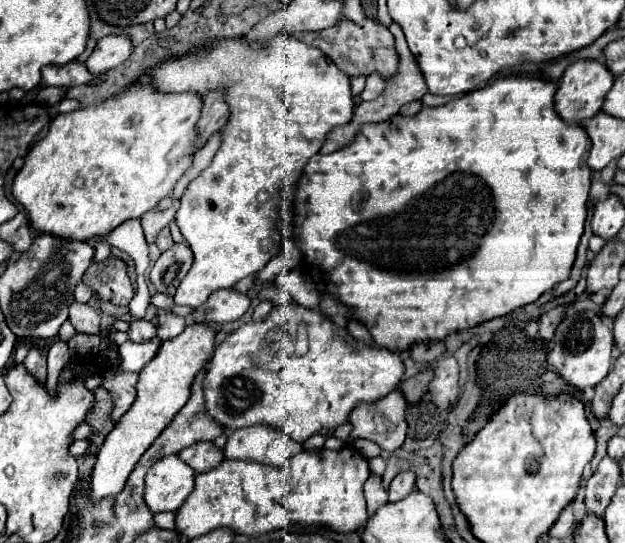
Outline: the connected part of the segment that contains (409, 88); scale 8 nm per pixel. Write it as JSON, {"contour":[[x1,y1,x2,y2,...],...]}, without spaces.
{"contour":[[392,22,390,32,392,32,394,38,396,38,396,50,398,50,398,56,400,56,400,70,398,70,398,76,396,76,394,80,388,80,388,82,386,82,386,90,382,92,382,96,378,96,378,98,372,100,372,102,360,102,360,104,356,106,356,110,354,110,354,118,350,120,350,124,338,128,338,132,336,132,338,138,342,138,342,140,346,140,346,142,350,142,350,140,356,136,356,132,360,130,360,126,364,126,364,124,384,122,384,120,396,116,404,104,414,102,414,100,420,100,420,98,428,92,424,74,422,74,422,70,418,68,418,62,414,60,414,56,412,56,410,48,408,48,408,44,406,44,406,40,404,40,402,30,398,28,398,24]]}

